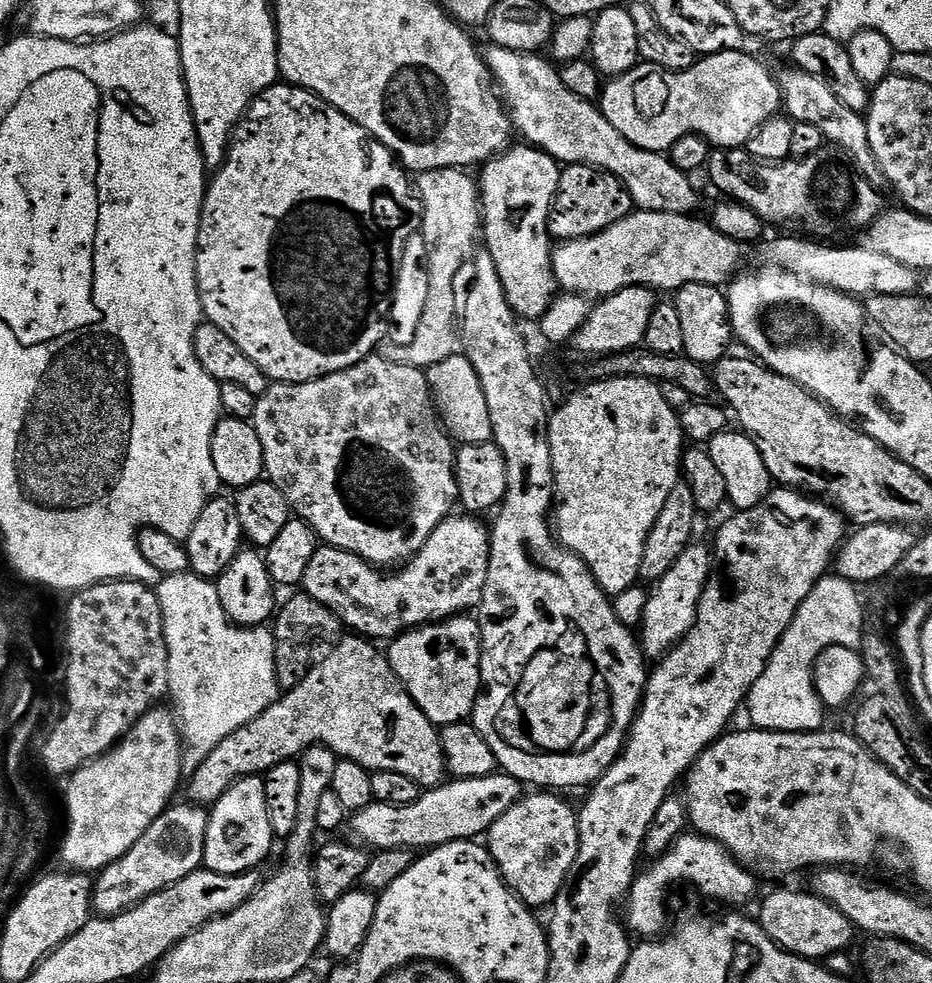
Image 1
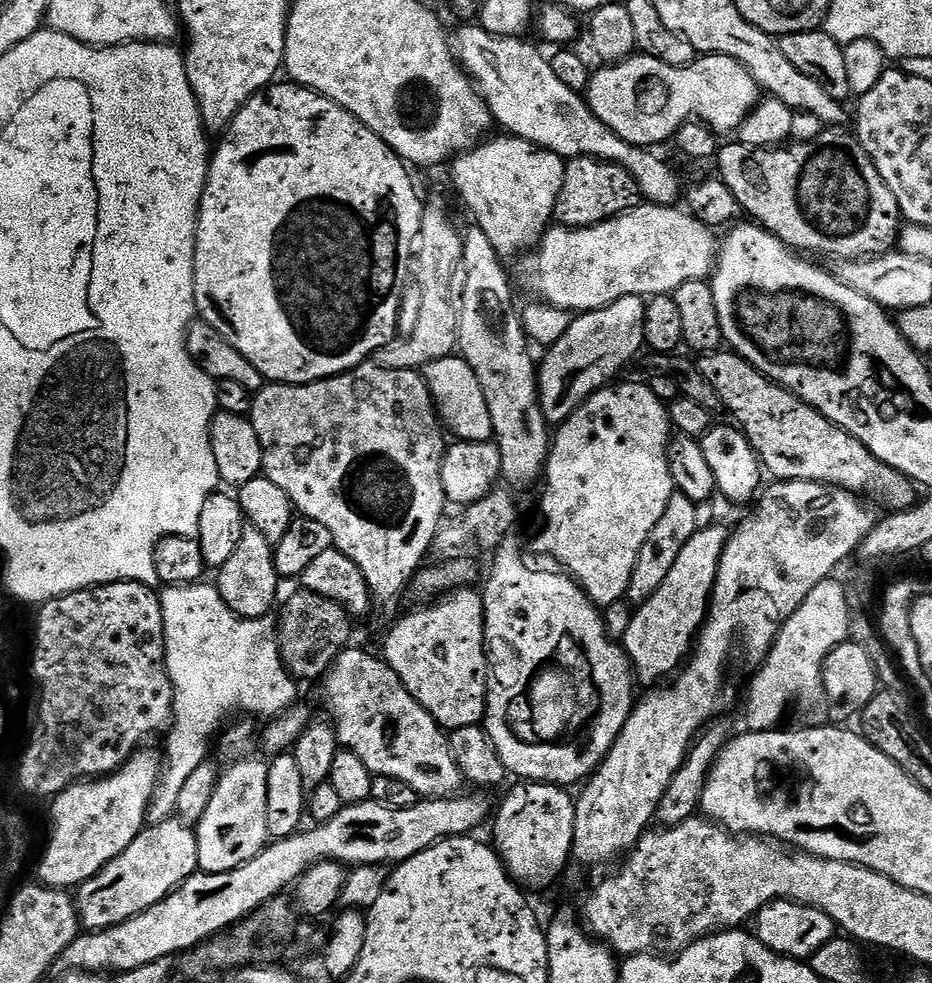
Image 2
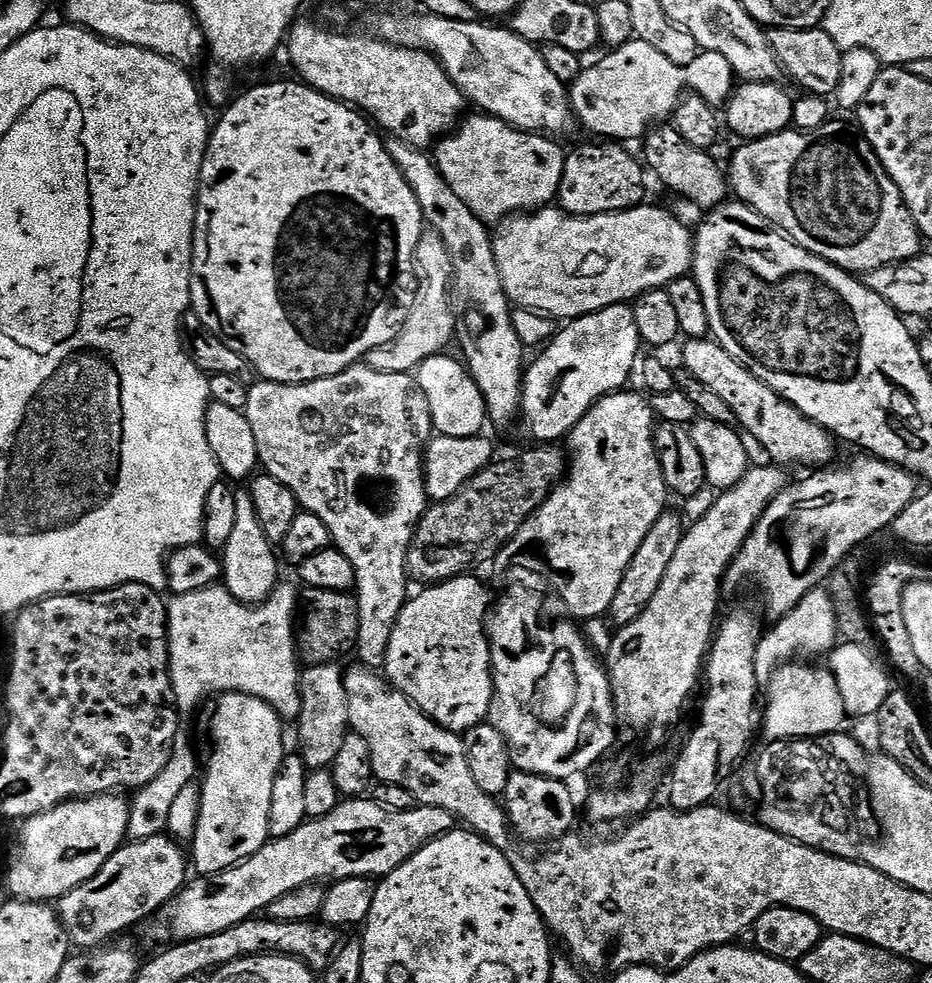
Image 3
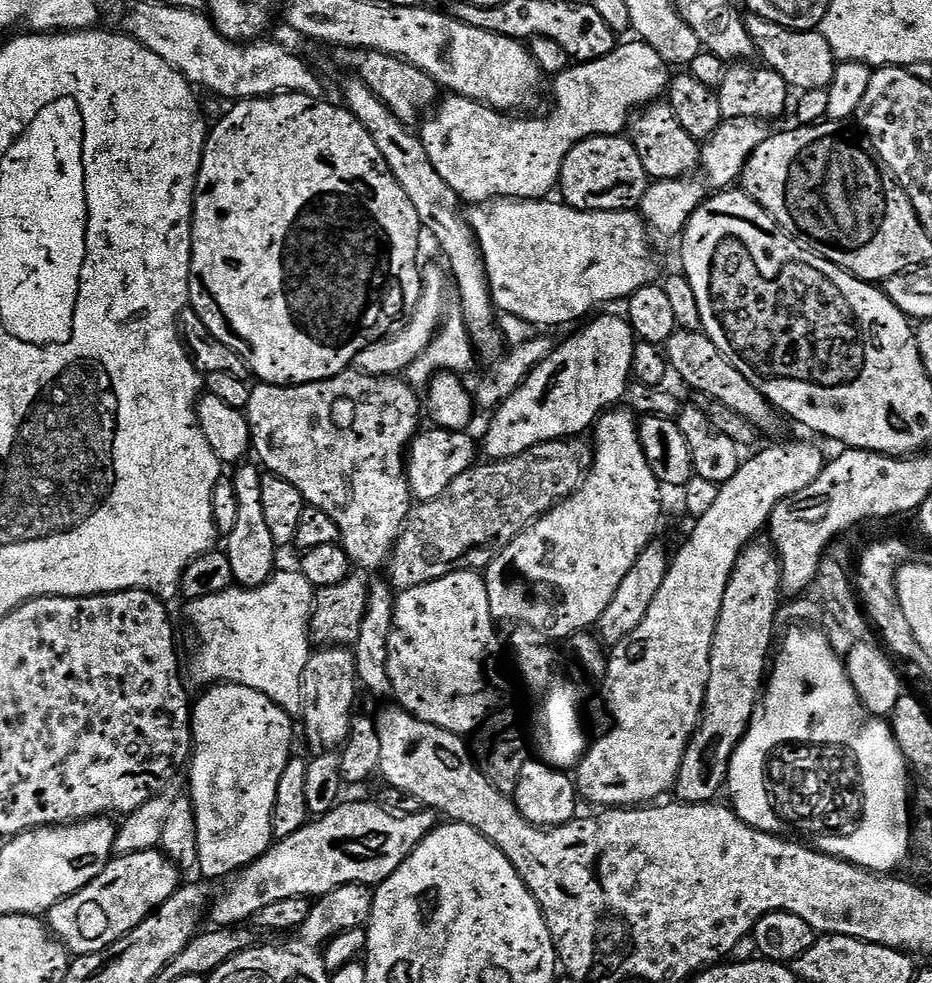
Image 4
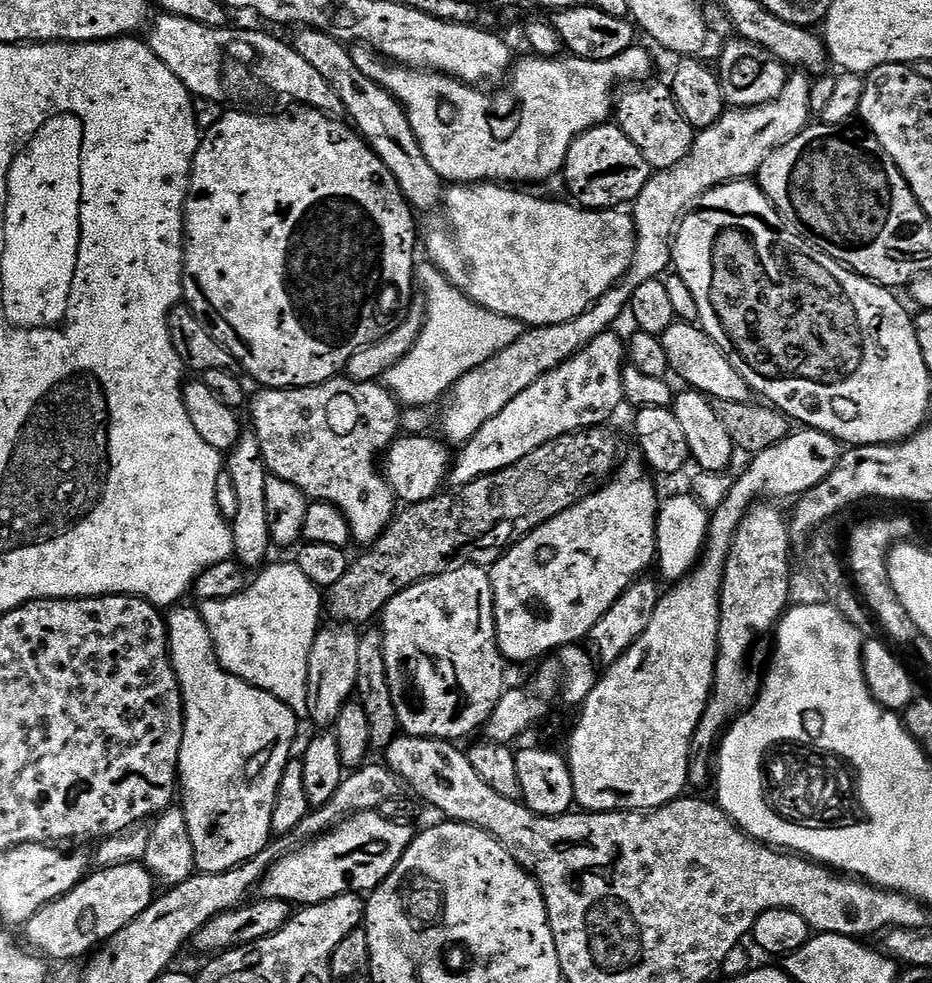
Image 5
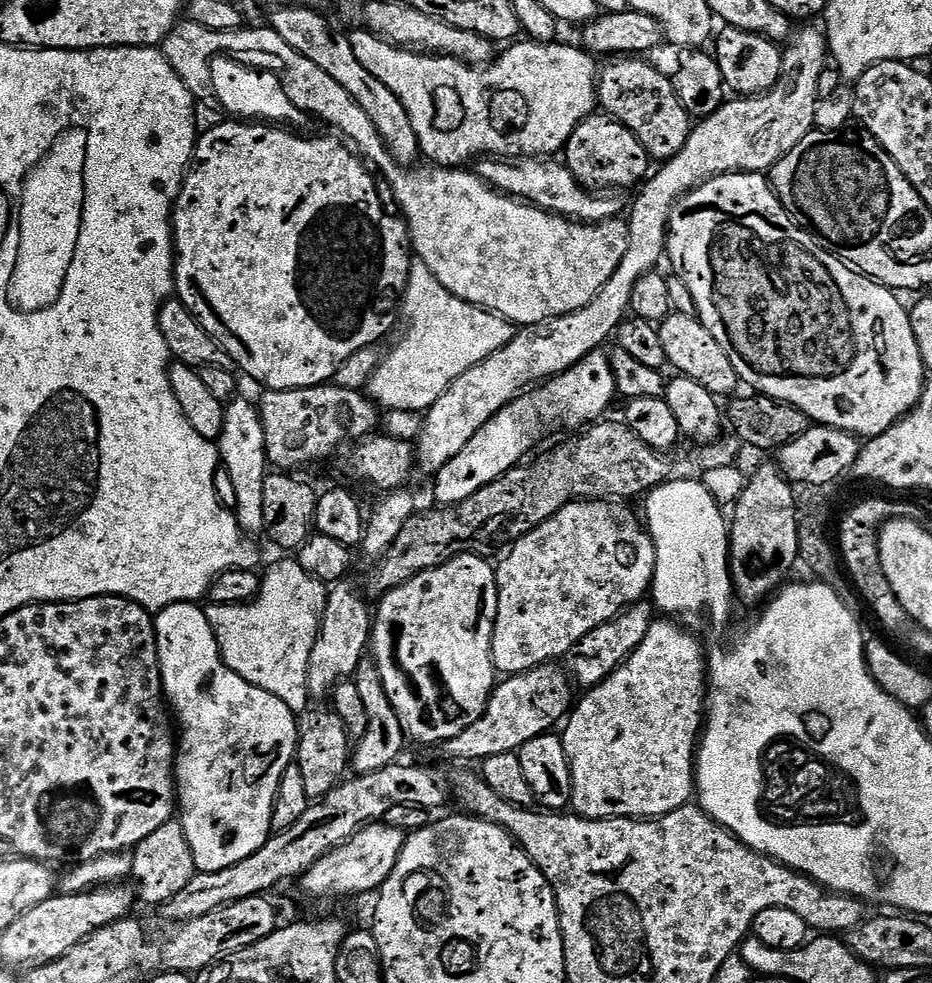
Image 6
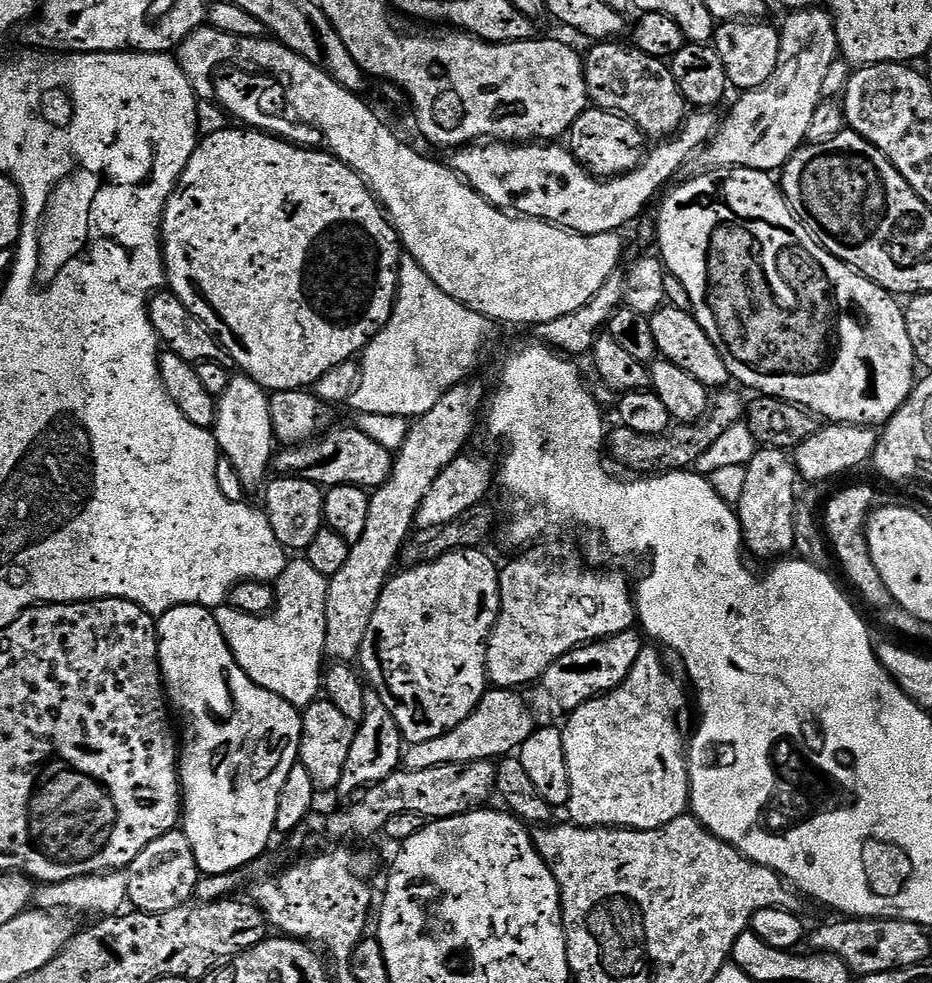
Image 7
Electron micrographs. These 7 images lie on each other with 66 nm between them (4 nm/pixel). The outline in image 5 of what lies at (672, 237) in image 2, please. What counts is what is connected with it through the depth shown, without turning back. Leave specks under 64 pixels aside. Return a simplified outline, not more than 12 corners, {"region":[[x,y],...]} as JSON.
{"region":[[500,182],[442,197],[427,259],[541,328],[628,272],[636,227]]}

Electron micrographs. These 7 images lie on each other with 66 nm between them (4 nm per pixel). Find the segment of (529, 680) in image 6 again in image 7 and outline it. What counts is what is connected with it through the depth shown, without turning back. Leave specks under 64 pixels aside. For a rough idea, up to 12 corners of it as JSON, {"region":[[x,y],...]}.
{"region":[[485,691],[454,730],[408,744],[403,767],[511,757],[538,727],[519,691]]}

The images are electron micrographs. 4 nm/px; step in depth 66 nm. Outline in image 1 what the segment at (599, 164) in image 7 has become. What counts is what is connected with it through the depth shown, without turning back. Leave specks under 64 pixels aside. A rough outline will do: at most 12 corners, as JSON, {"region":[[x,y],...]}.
{"region":[[585,164],[561,171],[548,231],[581,240],[631,216],[617,176]]}

